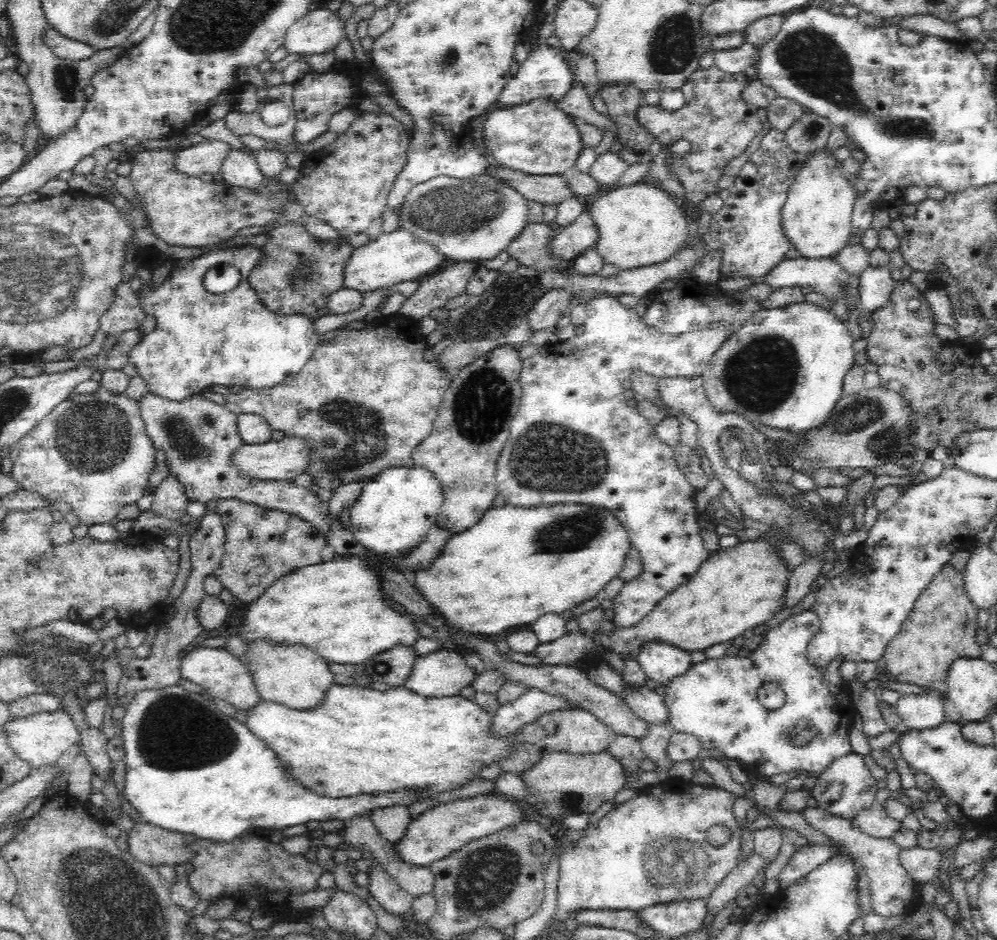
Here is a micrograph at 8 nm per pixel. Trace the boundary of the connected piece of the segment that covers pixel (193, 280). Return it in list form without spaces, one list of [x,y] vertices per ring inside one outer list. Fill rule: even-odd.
[[[244,246],[241,248],[220,248],[220,250],[214,250],[214,252],[210,252],[208,254],[204,254],[198,258],[194,258],[190,260],[190,264],[181,270],[181,268],[173,268],[171,267],[171,273],[166,278],[160,286],[156,289],[152,289],[150,287],[150,280],[149,280],[149,272],[142,273],[142,282],[143,282],[143,290],[140,290],[139,296],[141,298],[141,302],[145,312],[147,314],[152,314],[157,321],[157,326],[153,332],[150,334],[146,334],[146,336],[142,337],[138,344],[134,344],[132,348],[129,348],[126,351],[126,363],[130,364],[130,366],[134,366],[134,370],[138,373],[138,377],[146,383],[148,386],[149,392],[155,394],[156,396],[162,396],[164,398],[170,400],[182,400],[183,398],[200,394],[202,390],[207,390],[209,387],[214,386],[225,386],[225,387],[232,387],[232,386],[239,386],[239,387],[248,387],[248,388],[267,388],[272,387],[273,385],[278,385],[295,376],[305,365],[310,357],[314,353],[314,350],[318,348],[318,336],[313,329],[313,325],[310,324],[310,321],[304,319],[304,317],[300,316],[281,316],[268,310],[264,309],[264,306],[258,303],[258,298],[255,295],[255,292],[252,288],[249,287],[247,283],[247,274],[251,269],[251,266],[258,260],[259,254],[256,248],[252,246]],[[227,264],[228,266],[233,266],[238,270],[240,273],[240,282],[238,286],[235,286],[232,290],[227,290],[226,292],[220,294],[212,294],[208,292],[203,286],[203,276],[206,274],[206,271],[209,268]]]

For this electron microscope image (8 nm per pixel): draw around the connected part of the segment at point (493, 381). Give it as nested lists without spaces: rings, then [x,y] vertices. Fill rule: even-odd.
[[[508,345],[480,356],[478,360],[464,367],[455,374],[452,385],[446,389],[442,398],[442,406],[433,422],[434,432],[414,450],[413,466],[423,468],[441,484],[444,490],[444,502],[438,515],[436,527],[449,534],[458,534],[478,524],[489,511],[498,496],[496,484],[496,468],[498,458],[510,437],[512,419],[517,415],[519,407],[520,387],[518,387],[520,364],[518,352]]]

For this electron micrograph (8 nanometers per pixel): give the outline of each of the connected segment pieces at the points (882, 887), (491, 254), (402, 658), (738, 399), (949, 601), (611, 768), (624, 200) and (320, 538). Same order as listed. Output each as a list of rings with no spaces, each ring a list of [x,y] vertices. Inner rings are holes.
[[[813,808],[804,809],[804,816],[808,823],[824,833],[829,838],[844,842],[846,850],[854,857],[868,878],[868,892],[870,892],[870,908],[884,918],[904,915],[904,910],[910,909],[914,900],[913,880],[907,875],[901,862],[901,851],[892,839],[874,839],[861,831],[852,831],[850,822],[828,817],[826,813],[814,811]]]
[[[485,170],[467,179],[438,176],[428,182],[418,183],[410,189],[404,200],[399,227],[410,229],[416,236],[434,244],[444,255],[459,262],[490,262],[498,258],[528,226],[530,202],[508,179],[498,172]]]
[[[392,646],[380,654],[374,654],[365,662],[368,675],[376,682],[384,682],[390,688],[406,687],[418,654],[414,646]]]
[[[805,303],[773,310],[762,309],[712,354],[699,378],[706,400],[716,414],[741,416],[754,428],[764,426],[792,434],[806,434],[828,422],[838,400],[844,395],[845,377],[855,364],[854,341],[847,325],[842,324],[831,312],[815,305]]]
[[[946,563],[928,582],[902,623],[898,634],[885,646],[882,662],[895,680],[916,684],[946,695],[947,676],[958,659],[980,658],[980,643],[976,641],[978,605],[966,593],[963,573]]]
[[[608,748],[586,754],[553,752],[548,756],[543,756],[537,766],[522,776],[522,780],[527,783],[529,788],[542,792],[543,800],[547,801],[546,809],[538,809],[540,815],[549,816],[555,820],[558,820],[558,816],[566,816],[566,814],[573,812],[584,812],[588,815],[594,813],[602,804],[606,804],[608,800],[613,800],[618,792],[625,788],[625,779],[626,775],[622,763],[608,751]]]
[[[645,181],[617,187],[600,194],[594,198],[588,210],[594,217],[598,231],[600,231],[600,240],[598,240],[595,250],[602,255],[605,264],[622,272],[666,264],[676,258],[680,252],[684,252],[689,240],[688,217],[685,215],[683,205],[673,195]]]
[[[212,499],[205,504],[204,514],[184,525],[186,536],[192,538],[208,514],[219,518],[225,532],[222,556],[210,574],[222,586],[222,591],[226,590],[236,600],[249,603],[268,584],[293,569],[324,562],[322,552],[327,546],[324,535],[294,513],[268,510],[236,499]]]

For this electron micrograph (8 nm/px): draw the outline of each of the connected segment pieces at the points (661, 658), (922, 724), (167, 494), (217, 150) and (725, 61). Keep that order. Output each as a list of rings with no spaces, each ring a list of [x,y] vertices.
[[[654,644],[642,651],[638,663],[647,680],[662,688],[668,688],[674,680],[684,678],[693,667],[687,652],[663,644]]]
[[[924,693],[902,695],[895,707],[904,724],[914,732],[938,728],[946,721],[945,716],[949,712],[943,701]]]
[[[170,476],[153,489],[151,510],[166,518],[180,518],[186,512],[187,498],[184,496],[182,485]]]
[[[208,139],[179,151],[177,165],[190,176],[222,172],[224,160],[234,152],[230,142]]]
[[[744,40],[739,48],[716,51],[713,60],[713,67],[724,74],[742,74],[762,60],[762,47]]]

